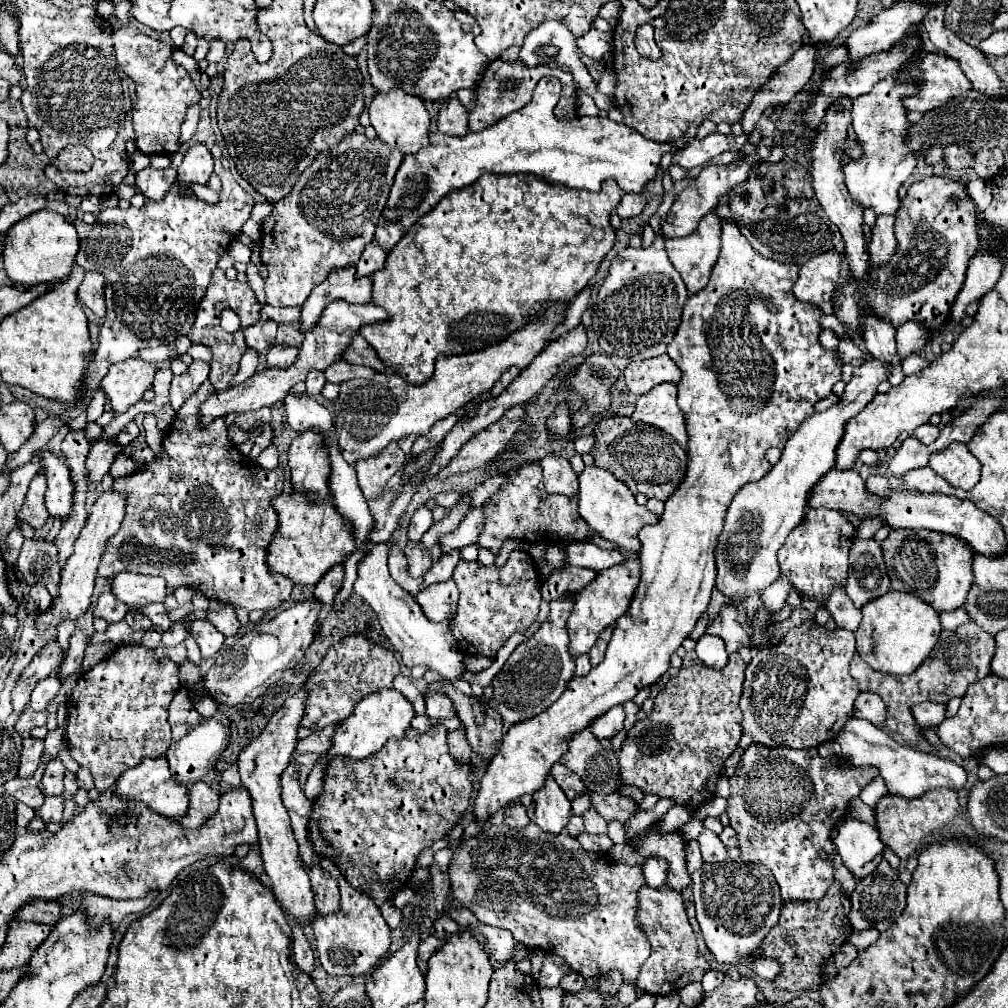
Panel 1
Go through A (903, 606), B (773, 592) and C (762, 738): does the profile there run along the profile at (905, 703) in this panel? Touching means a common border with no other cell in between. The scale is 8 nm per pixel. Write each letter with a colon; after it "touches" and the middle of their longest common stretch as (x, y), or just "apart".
A: touches (899, 675)
B: apart
C: touches (851, 674)

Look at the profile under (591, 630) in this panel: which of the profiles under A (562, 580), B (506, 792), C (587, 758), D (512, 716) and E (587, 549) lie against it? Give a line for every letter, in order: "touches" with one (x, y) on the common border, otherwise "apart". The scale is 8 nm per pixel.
A: touches (586, 585)
B: touches (634, 591)
C: apart
D: touches (567, 630)
E: touches (612, 566)

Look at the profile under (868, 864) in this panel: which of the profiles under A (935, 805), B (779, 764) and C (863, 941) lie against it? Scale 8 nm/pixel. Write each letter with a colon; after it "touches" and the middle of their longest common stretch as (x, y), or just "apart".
A: touches (880, 838)
B: touches (832, 837)
C: apart

